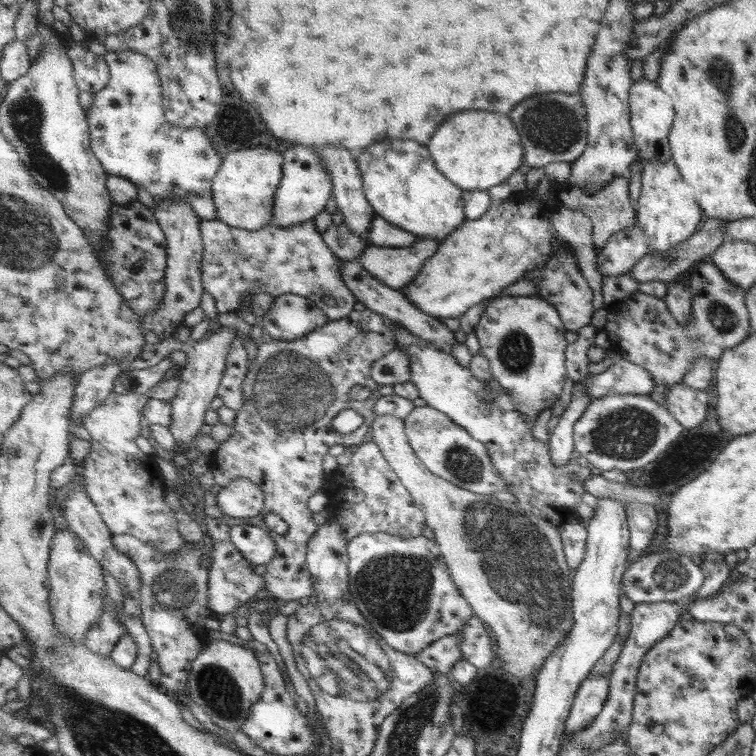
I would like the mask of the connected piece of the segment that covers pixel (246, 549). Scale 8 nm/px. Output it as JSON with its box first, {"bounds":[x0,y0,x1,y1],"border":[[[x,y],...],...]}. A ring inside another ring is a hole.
{"bounds":[230,524,277,565],"border":[[[253,524],[231,525],[230,538],[251,565],[264,565],[274,560],[277,546],[270,533]]]}

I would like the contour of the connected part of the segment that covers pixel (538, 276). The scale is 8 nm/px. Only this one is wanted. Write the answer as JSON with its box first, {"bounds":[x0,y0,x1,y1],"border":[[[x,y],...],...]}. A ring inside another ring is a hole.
{"bounds":[524,249,596,332],"border":[[[571,249],[551,253],[547,265],[527,273],[524,279],[535,284],[537,288],[535,296],[549,302],[559,310],[568,331],[579,332],[583,327],[591,325],[591,318],[596,309],[593,308],[592,288],[583,275],[576,253],[573,253]]]}

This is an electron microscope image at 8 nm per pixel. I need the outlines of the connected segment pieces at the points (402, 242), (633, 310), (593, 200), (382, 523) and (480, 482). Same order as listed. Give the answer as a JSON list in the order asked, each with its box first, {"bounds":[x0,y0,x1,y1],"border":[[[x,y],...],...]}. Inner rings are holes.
[{"bounds":[371,215,419,248],"border":[[[375,215],[375,220],[371,221],[371,245],[391,248],[409,248],[419,240],[416,234],[407,232],[398,226],[391,224],[386,218]]]},{"bounds":[603,262,751,406],"border":[[[699,262],[691,272],[690,289],[692,294],[691,323],[679,322],[675,314],[668,309],[665,298],[657,298],[639,291],[608,308],[606,324],[603,326],[613,351],[621,352],[623,359],[635,362],[651,372],[651,376],[657,383],[649,395],[663,406],[667,404],[667,393],[670,392],[671,385],[683,383],[684,376],[691,370],[691,362],[695,362],[697,358],[718,359],[726,349],[737,346],[751,333],[750,316],[745,306],[745,292],[721,274],[715,264]]]},{"bounds":[551,176,637,256],"border":[[[627,176],[617,177],[615,180],[610,181],[605,189],[601,189],[595,195],[587,195],[585,191],[581,191],[581,187],[571,182],[560,186],[554,185],[551,191],[559,198],[561,206],[583,211],[593,220],[594,244],[598,256],[605,248],[605,244],[607,244],[607,240],[611,235],[619,232],[619,230],[626,229],[633,223],[637,223],[636,208],[631,200],[629,177]]]},{"bounds":[322,439,428,542],"border":[[[368,439],[367,442],[358,446],[348,465],[338,465],[336,472],[330,475],[329,486],[322,489],[322,493],[331,494],[333,504],[330,506],[330,518],[336,519],[342,529],[342,536],[348,542],[361,534],[377,533],[389,533],[397,538],[415,538],[422,536],[425,526],[428,526],[426,512],[418,506],[414,495],[402,483],[402,479],[393,470],[390,462],[387,462],[378,443]]]},{"bounds":[404,405,507,496],"border":[[[429,405],[416,406],[404,421],[407,438],[413,450],[431,473],[477,494],[491,496],[501,490],[507,490],[507,481],[495,467],[487,445],[473,438],[467,429],[459,426],[459,423],[449,418],[443,411]]]}]

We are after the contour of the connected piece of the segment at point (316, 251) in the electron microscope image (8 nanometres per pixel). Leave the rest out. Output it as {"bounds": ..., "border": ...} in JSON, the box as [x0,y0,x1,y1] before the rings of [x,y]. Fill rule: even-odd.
{"bounds":[202,218,358,321],"border":[[[219,218],[202,220],[202,238],[204,242],[202,284],[215,300],[219,313],[236,312],[243,306],[246,297],[260,292],[267,292],[274,298],[287,293],[303,296],[322,307],[331,321],[350,316],[354,312],[354,306],[357,307],[358,299],[347,286],[341,270],[341,264],[345,259],[336,255],[331,247],[327,246],[323,233],[313,219],[287,228],[271,224],[261,230],[235,228],[225,224]],[[327,297],[335,298],[337,305],[331,306],[325,302]]]}

